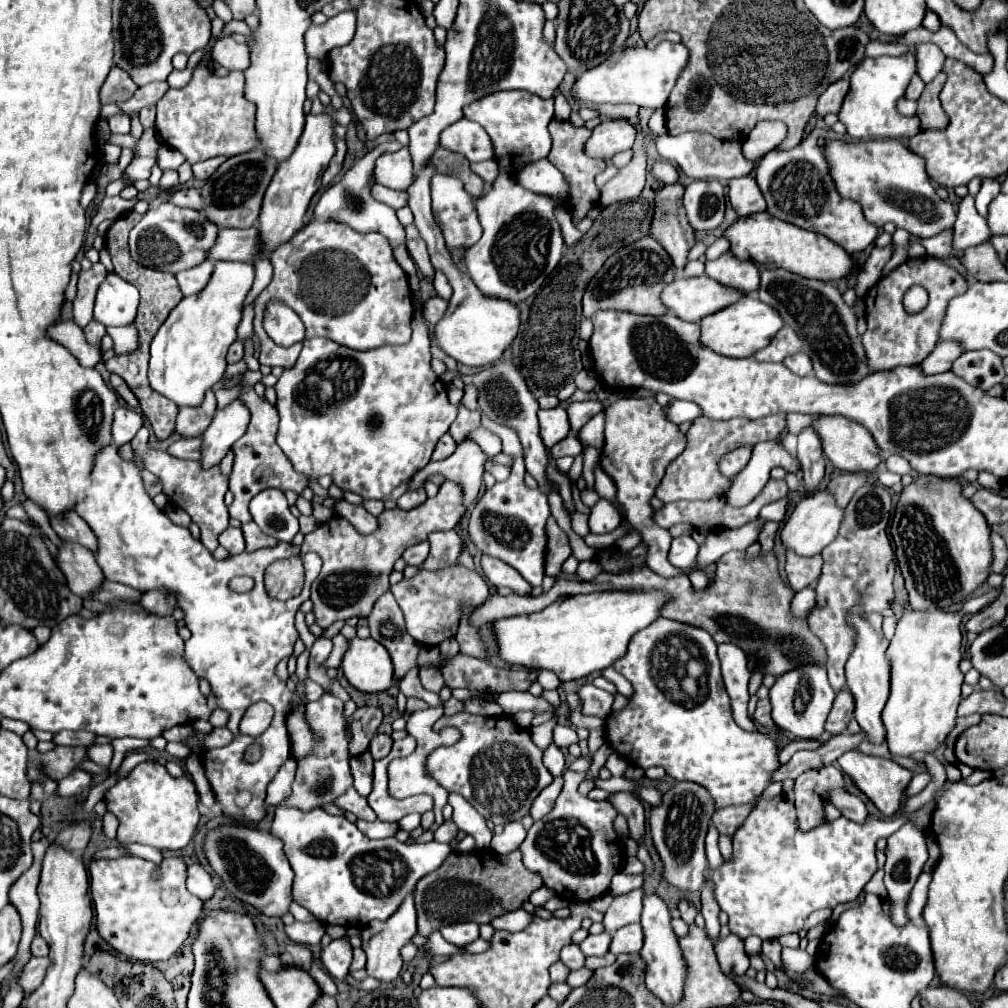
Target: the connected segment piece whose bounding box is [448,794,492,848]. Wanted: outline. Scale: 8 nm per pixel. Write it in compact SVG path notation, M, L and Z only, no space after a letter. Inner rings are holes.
M450 794L448 804L454 808L454 824L460 832L472 834L478 848L490 848L492 832L486 826L486 820L464 800L460 794Z

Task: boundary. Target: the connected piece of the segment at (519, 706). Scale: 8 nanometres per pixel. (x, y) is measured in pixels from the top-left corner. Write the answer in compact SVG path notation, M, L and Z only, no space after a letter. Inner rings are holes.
M502 692L498 696L498 704L506 716L514 716L518 712L534 712L534 716L550 712L554 714L554 706L548 704L544 698L536 698L530 692Z

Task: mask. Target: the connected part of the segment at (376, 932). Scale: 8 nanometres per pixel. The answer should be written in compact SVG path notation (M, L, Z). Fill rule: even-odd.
M410 894L410 896L406 896L402 906L386 922L376 920L376 922L370 922L368 926L364 926L364 930L362 930L362 948L368 956L368 962L366 962L368 976L374 976L382 982L396 980L400 970L402 970L400 950L414 938L414 934L416 934L416 910L414 910L414 902L412 902L412 894Z

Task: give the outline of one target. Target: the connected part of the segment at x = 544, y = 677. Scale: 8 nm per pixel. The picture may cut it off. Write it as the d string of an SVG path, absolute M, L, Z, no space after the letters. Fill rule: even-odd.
M540 670L538 672L538 682L540 682L540 686L544 688L544 690L552 690L552 688L558 688L560 686L560 680L550 672L550 670Z

